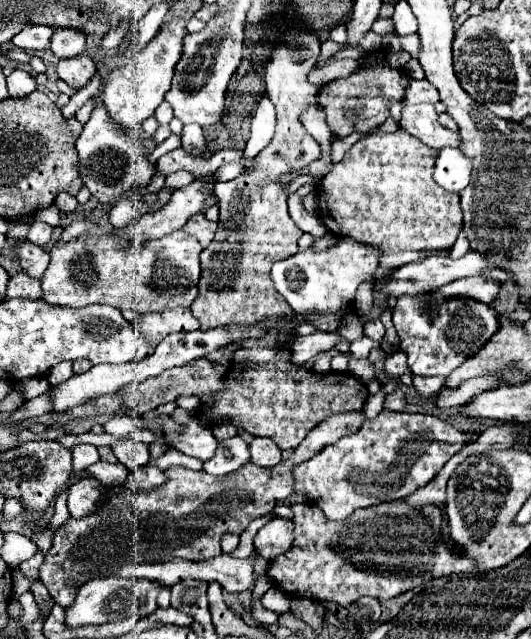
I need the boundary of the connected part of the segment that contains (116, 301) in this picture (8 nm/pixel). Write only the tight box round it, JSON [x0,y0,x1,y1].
[42,230,202,314]

